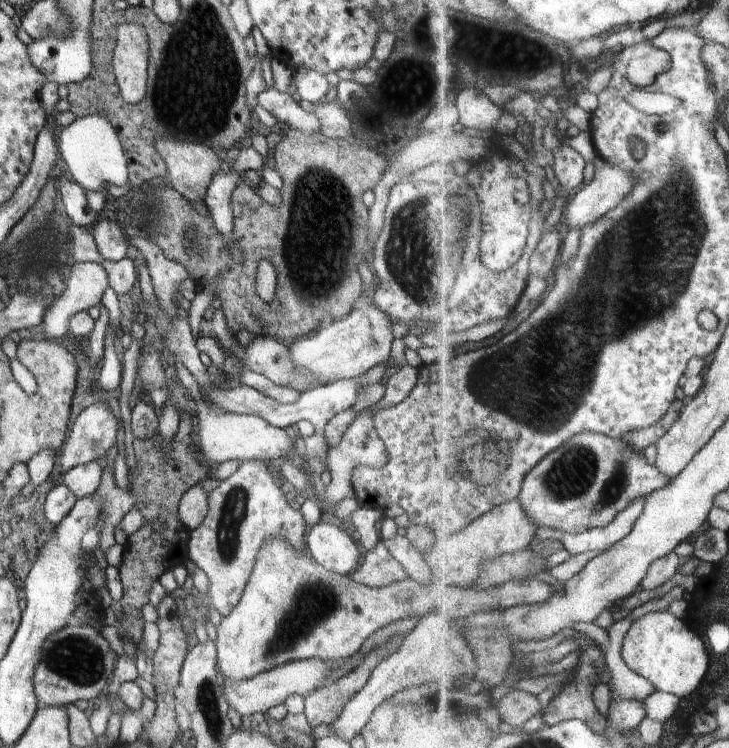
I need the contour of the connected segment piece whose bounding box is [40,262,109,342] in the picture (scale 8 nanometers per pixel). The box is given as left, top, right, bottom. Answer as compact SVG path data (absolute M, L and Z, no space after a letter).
M72 262L67 268L66 280L66 290L58 298L51 300L46 308L46 314L42 318L40 327L43 329L44 339L60 342L61 338L70 334L70 328L68 328L70 318L74 318L74 314L78 314L78 312L99 306L104 290L109 287L106 269L95 262Z

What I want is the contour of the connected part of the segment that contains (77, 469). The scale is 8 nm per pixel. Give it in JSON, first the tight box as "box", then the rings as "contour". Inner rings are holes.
{"box":[61,460,103,499],"contour":[[[96,460],[78,465],[61,475],[63,484],[77,499],[92,496],[102,482],[103,461]]]}

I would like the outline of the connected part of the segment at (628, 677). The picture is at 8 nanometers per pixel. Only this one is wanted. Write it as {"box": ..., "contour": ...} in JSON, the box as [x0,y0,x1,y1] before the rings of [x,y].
{"box":[605,615,657,702],"contour":[[[628,615],[609,628],[610,645],[605,651],[607,663],[612,674],[609,682],[614,699],[642,700],[646,702],[657,691],[656,686],[630,668],[623,656],[623,646],[635,621]]]}

